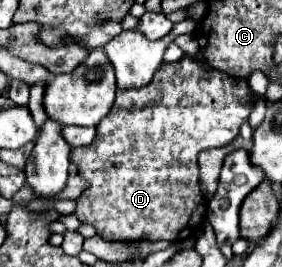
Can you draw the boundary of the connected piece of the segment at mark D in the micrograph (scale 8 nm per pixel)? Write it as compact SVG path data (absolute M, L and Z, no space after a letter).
M187 56L175 64L163 64L147 88L117 90L115 106L111 114L99 122L95 140L71 152L79 176L91 184L77 200L75 216L79 222L95 226L97 234L111 242L135 242L141 238L149 242L179 242L187 236L195 236L207 212L207 200L199 186L197 156L205 148L229 144L239 134L241 122L249 118L251 108L251 88L247 80L231 78L219 70L205 72L199 62Z

